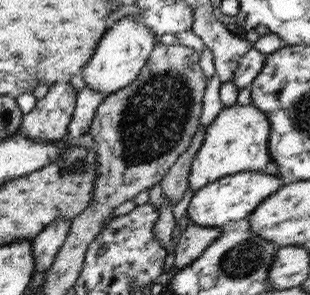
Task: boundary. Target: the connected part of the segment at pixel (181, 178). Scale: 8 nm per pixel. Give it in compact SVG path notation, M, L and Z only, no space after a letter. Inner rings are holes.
M198 127L187 149L171 164L165 175L158 181L163 199L171 200L173 207L186 189L189 166L199 146L203 143L204 131L203 127Z

